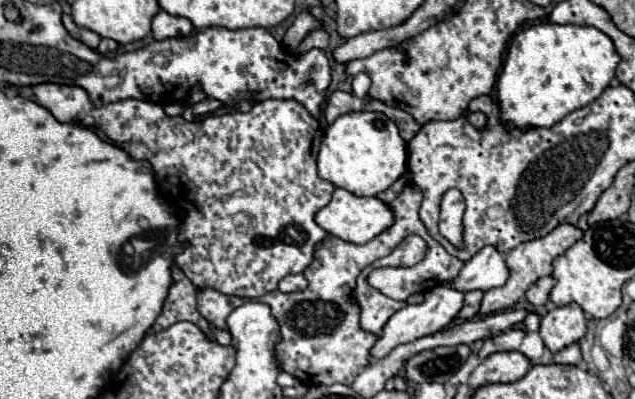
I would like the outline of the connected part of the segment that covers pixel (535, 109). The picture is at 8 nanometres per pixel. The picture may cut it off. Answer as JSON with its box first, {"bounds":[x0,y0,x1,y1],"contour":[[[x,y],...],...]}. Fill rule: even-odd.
{"bounds":[497,23,619,127],"contour":[[[539,23],[523,29],[511,39],[497,79],[501,117],[509,127],[551,127],[567,113],[595,101],[609,87],[619,61],[613,41],[595,27]]]}

